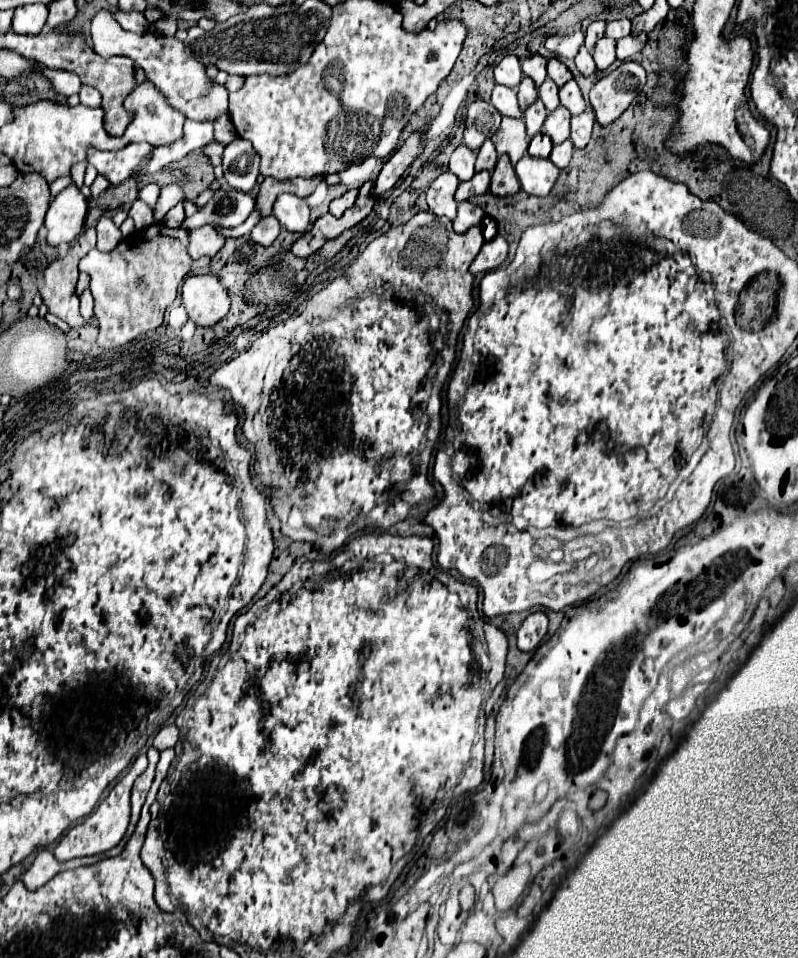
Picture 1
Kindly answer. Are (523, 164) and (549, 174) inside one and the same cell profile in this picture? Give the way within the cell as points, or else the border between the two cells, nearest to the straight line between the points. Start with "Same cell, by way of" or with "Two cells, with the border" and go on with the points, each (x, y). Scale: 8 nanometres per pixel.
Same cell, by way of (536, 170)

